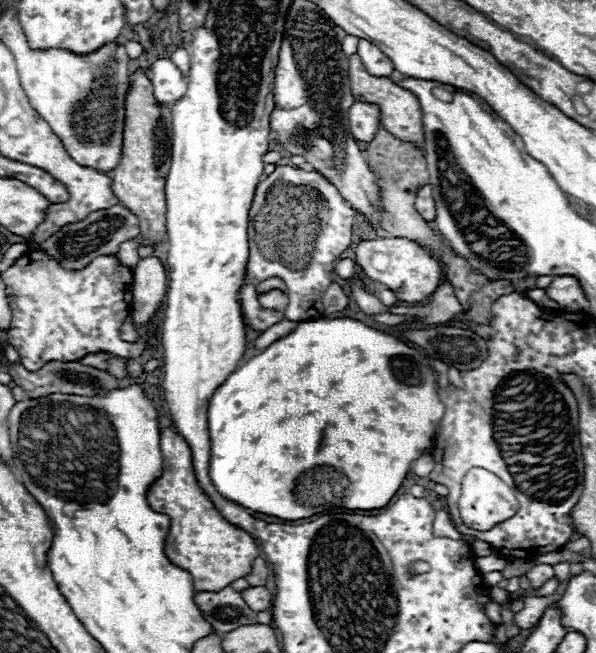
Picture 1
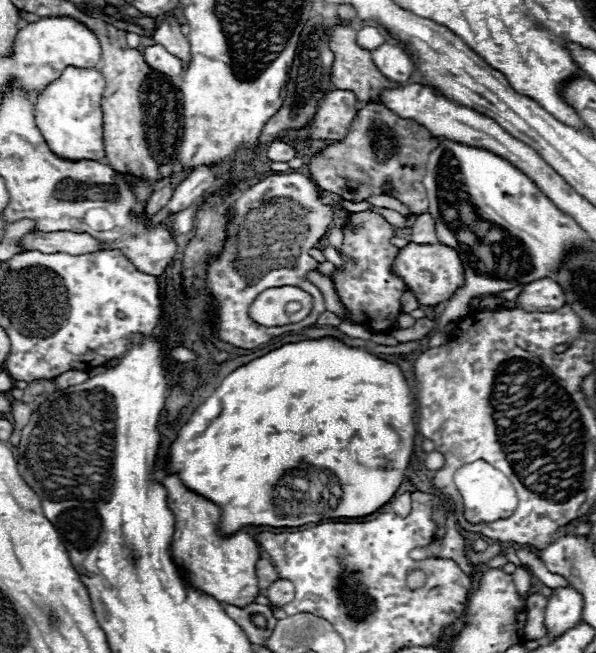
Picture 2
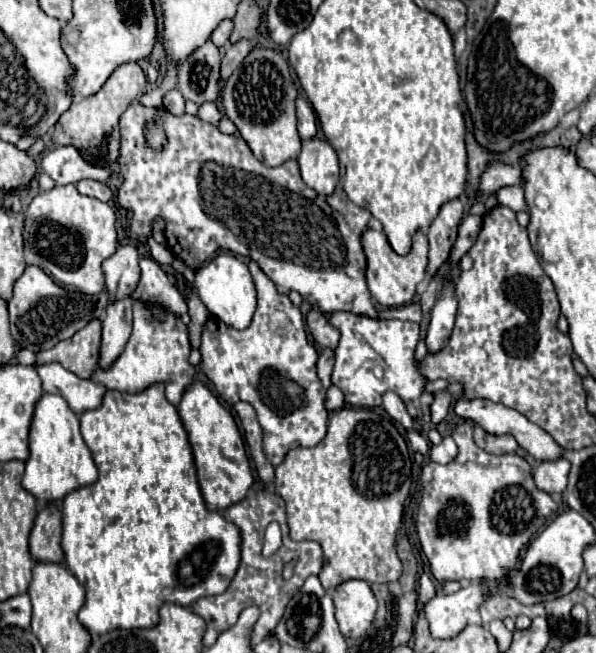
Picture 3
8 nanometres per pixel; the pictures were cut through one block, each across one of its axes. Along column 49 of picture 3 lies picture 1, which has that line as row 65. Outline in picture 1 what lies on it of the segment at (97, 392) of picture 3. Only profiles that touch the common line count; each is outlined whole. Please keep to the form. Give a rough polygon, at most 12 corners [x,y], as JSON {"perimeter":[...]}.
{"perimeter":[[364,38],[358,40],[358,56],[372,76],[394,72],[392,60]]}

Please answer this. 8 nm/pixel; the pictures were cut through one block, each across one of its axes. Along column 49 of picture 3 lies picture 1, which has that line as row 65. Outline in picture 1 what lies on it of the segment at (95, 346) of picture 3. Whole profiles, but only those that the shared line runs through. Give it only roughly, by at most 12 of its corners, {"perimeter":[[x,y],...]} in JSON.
{"perimeter":[[350,56],[354,100],[378,104],[382,126],[424,150],[418,98],[370,76]]}

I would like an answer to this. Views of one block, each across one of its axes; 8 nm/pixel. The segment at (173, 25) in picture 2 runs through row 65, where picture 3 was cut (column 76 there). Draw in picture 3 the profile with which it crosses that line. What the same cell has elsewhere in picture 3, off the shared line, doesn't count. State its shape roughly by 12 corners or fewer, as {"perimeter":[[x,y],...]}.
{"perimeter":[[80,180],[78,192],[108,202],[112,190],[94,180]]}

